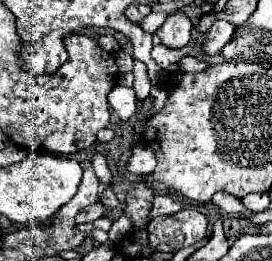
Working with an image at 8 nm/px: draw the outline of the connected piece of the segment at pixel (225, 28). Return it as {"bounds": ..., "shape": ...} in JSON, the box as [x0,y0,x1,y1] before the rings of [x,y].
{"bounds":[201,20,235,56],"shape":[[[217,20],[217,22],[211,26],[209,34],[205,36],[205,40],[203,40],[203,44],[201,44],[203,54],[207,54],[207,56],[217,54],[217,52],[231,40],[233,32],[235,32],[235,26],[233,26],[231,22],[227,22],[227,20]]]}

